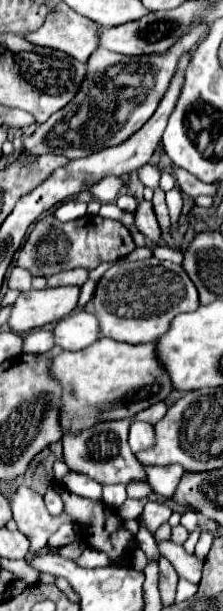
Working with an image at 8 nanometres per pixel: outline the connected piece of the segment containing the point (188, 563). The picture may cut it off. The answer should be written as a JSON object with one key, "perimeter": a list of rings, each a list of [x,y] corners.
{"perimeter":[[[173,542],[159,544],[159,552],[171,560],[171,564],[175,566],[179,576],[187,578],[193,584],[199,584],[203,560],[199,560],[195,554],[189,554],[183,546],[177,546]]]}

